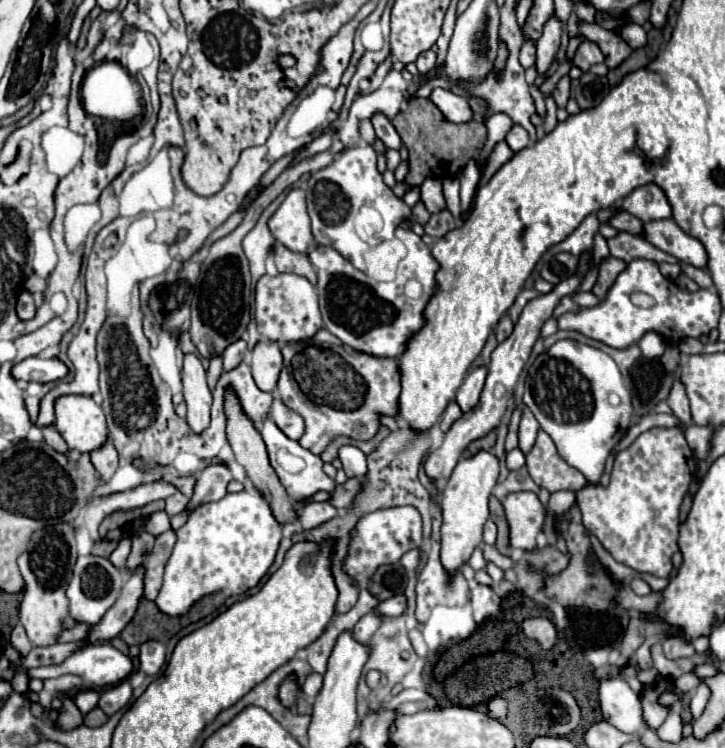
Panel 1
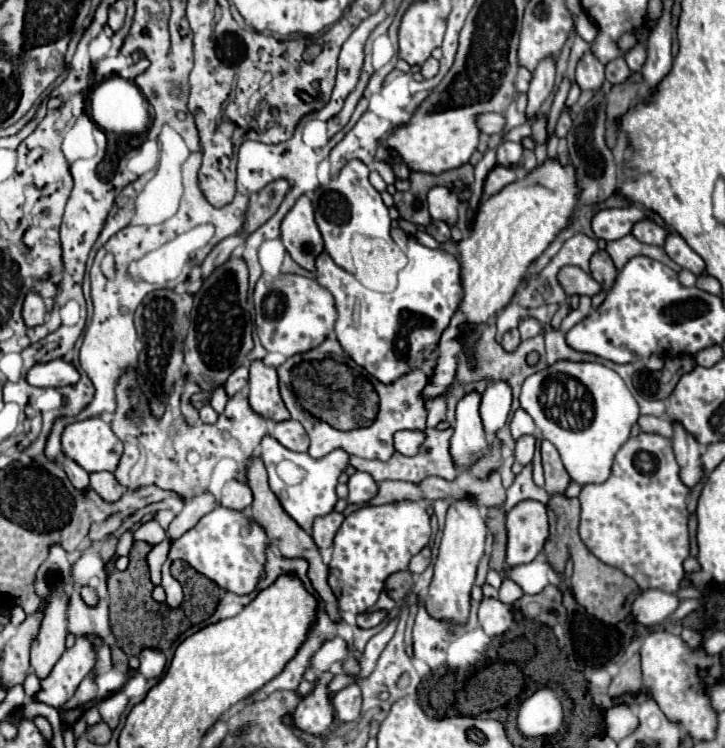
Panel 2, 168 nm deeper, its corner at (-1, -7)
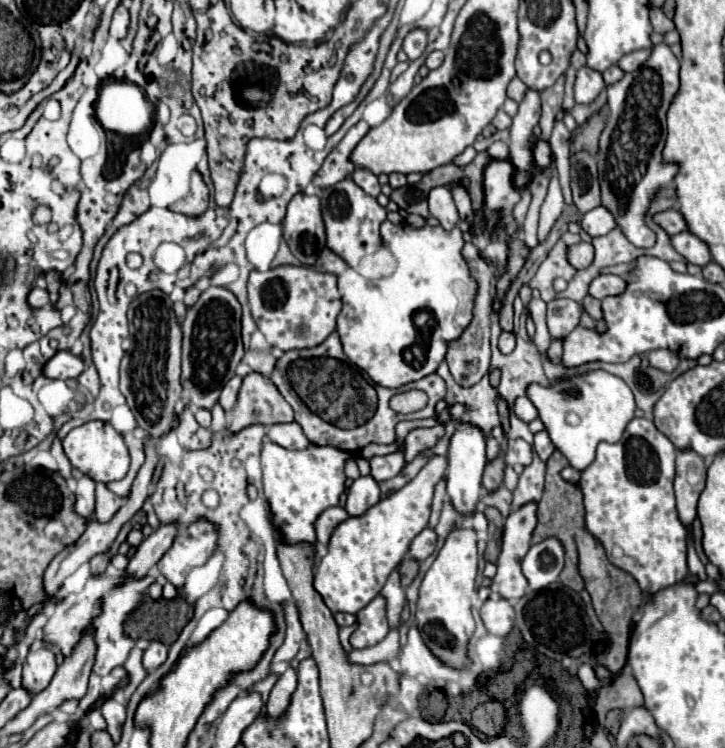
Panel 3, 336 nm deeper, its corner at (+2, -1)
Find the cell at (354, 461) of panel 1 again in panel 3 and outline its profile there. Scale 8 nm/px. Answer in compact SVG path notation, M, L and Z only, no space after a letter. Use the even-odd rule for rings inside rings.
M370 475L358 477L348 491L346 511L348 511L350 517L360 517L362 513L366 513L366 509L374 507L378 501L380 501L378 483Z

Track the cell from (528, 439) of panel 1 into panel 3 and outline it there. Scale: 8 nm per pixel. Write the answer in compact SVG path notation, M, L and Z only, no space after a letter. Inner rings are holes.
M516 439L514 441L514 451L516 451L516 455L518 455L518 463L520 465L530 465L530 461L532 461L532 445L528 445L524 439Z

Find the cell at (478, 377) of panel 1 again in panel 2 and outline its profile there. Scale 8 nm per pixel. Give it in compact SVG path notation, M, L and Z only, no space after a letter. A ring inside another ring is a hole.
M475 389L465 393L465 397L457 403L455 427L453 427L455 433L451 437L451 457L455 465L473 463L479 451L485 451L487 447L487 437L479 417L479 403L481 393Z

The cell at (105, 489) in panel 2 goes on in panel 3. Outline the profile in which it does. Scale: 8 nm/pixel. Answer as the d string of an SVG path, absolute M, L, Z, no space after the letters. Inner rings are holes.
M104 483L96 485L96 513L94 513L94 519L98 523L110 521L122 505L124 505L124 499L110 493Z

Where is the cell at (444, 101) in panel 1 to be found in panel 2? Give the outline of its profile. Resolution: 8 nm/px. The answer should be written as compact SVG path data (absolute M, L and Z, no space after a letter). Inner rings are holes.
M489 113L489 115L479 115L477 117L479 131L481 133L487 133L487 135L499 133L503 129L503 125L505 125L505 119L503 119L501 113Z

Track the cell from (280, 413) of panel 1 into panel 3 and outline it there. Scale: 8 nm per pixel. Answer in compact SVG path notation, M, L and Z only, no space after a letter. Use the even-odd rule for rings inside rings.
M298 423L272 425L268 429L268 439L284 449L306 449L310 445L310 441L306 439L306 435Z

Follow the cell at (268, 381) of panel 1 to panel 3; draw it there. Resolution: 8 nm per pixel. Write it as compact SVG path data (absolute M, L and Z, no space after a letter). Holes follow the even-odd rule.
M250 373L242 381L238 403L232 411L228 425L230 433L238 433L250 425L274 425L274 423L292 423L294 413L278 389L266 381L260 373Z

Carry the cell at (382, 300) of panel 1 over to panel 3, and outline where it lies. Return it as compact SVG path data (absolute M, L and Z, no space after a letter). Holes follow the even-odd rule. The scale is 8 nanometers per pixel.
M384 221L380 237L396 259L396 269L388 277L366 279L330 249L320 253L314 269L338 277L342 311L336 331L346 357L364 369L376 385L398 389L438 369L446 357L448 343L458 339L472 321L478 283L462 257L464 239L458 227L450 231L440 225L414 229L408 223L394 225Z

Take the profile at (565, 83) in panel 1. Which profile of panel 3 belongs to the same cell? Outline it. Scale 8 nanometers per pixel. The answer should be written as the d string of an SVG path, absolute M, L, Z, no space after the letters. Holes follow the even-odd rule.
M562 121L554 123L554 131L550 137L550 147L554 153L554 163L556 163L556 171L558 171L558 179L560 179L560 187L562 187L562 195L564 195L564 203L570 205L572 203L572 193L570 193L570 161L568 161L568 147L570 147L570 131L564 127Z

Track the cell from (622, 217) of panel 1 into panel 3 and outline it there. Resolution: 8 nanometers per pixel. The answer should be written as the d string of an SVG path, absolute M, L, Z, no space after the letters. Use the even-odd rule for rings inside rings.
M668 209L668 211L664 211L664 213L658 213L658 215L654 215L654 219L656 219L656 223L662 225L670 235L676 235L676 233L688 229L686 219L684 219L682 213L676 211L676 209Z

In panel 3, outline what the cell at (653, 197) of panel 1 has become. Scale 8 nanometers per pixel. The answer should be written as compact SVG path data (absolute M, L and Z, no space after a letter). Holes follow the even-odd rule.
M600 205L600 207L596 207L596 209L592 209L592 211L588 211L588 213L582 215L580 227L590 237L600 237L600 235L610 233L616 227L616 223L614 223L614 217L610 215L610 211Z

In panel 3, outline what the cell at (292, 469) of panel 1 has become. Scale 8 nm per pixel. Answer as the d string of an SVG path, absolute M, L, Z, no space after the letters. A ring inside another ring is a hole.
M264 443L262 447L262 469L264 469L264 497L270 507L270 523L276 531L280 531L284 543L296 545L296 543L316 543L316 533L314 533L314 521L318 515L328 509L336 507L340 495L346 489L346 475L344 475L344 463L350 457L350 453L334 449L334 447L320 447L320 445L310 445L304 451L290 451L284 449L276 443Z

